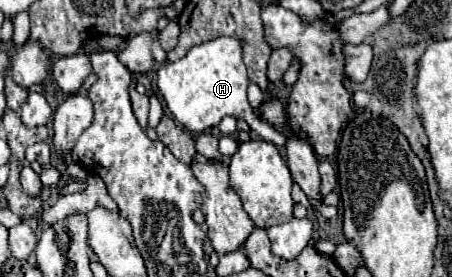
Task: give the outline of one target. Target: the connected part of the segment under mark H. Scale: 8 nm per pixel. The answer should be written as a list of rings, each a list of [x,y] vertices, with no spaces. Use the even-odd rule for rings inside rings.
[[[216,38],[204,44],[198,44],[188,50],[184,58],[178,62],[166,62],[158,68],[156,72],[156,86],[160,96],[166,102],[168,112],[178,120],[184,128],[188,128],[194,134],[202,134],[214,126],[220,124],[224,116],[234,116],[242,118],[250,124],[252,132],[256,132],[262,140],[276,144],[282,148],[286,144],[286,134],[278,132],[274,126],[262,122],[260,118],[254,116],[246,90],[248,90],[248,76],[246,76],[246,66],[242,62],[242,46],[236,38]]]

